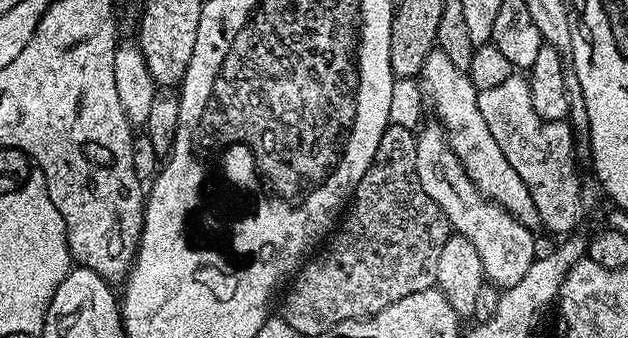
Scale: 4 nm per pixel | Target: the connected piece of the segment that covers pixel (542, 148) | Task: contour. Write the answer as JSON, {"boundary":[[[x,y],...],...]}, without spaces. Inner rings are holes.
{"boundary":[[[514,75],[505,79],[498,87],[482,89],[478,92],[478,111],[482,111],[482,119],[486,119],[486,127],[490,127],[490,135],[494,135],[494,143],[502,147],[502,155],[510,162],[510,167],[518,171],[522,183],[530,191],[534,199],[534,207],[538,207],[541,226],[552,233],[568,235],[577,227],[580,221],[580,208],[584,201],[580,198],[580,173],[576,170],[576,142],[573,128],[567,120],[551,121],[538,115],[534,102],[530,97],[528,78],[524,75]]]}

